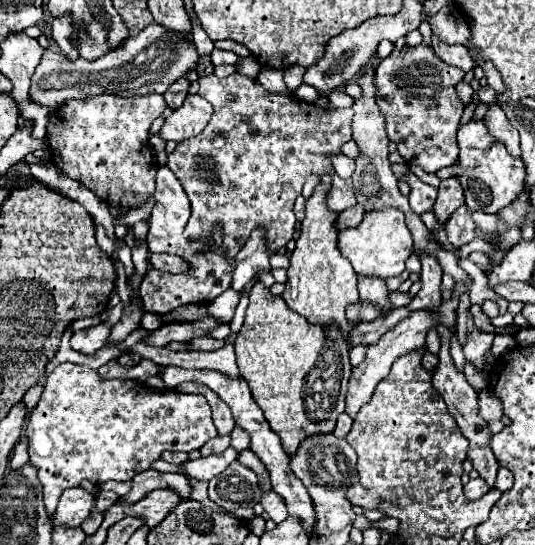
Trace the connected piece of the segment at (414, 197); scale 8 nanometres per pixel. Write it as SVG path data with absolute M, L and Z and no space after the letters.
M407 173L403 179L405 179L405 181L409 183L409 187L411 187L411 193L409 193L409 205L411 205L411 209L413 209L417 215L421 215L421 213L425 213L425 211L431 211L435 199L437 199L437 189L431 187L431 185L427 185L427 183L423 183L423 181L417 179L413 173Z

